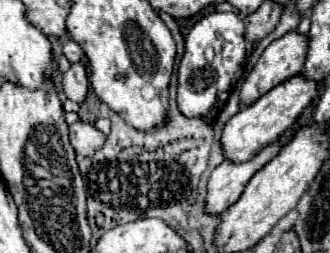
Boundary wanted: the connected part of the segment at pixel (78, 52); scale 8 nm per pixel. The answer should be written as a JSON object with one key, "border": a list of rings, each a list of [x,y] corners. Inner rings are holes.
{"border":[[[69,39],[69,41],[63,43],[63,55],[65,55],[71,63],[77,63],[77,61],[81,61],[81,57],[83,57],[85,53],[83,53],[83,49],[79,47],[79,43],[75,43],[75,41]]]}

